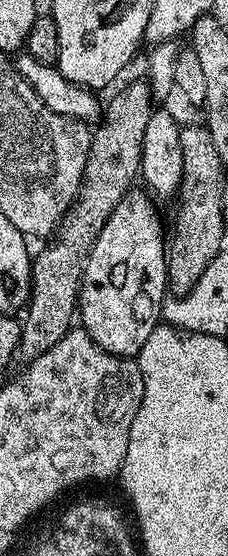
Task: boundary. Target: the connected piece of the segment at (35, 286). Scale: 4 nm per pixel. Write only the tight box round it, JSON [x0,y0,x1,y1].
[18,79,153,360]

